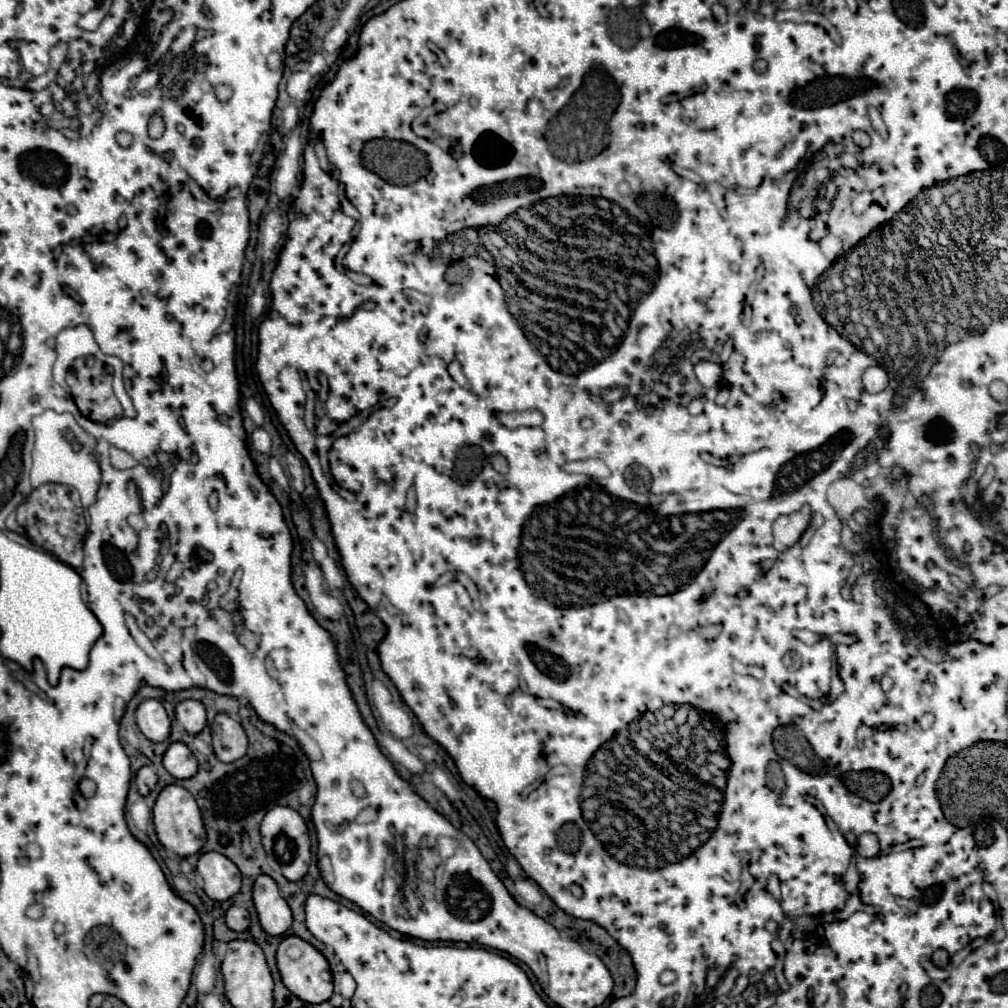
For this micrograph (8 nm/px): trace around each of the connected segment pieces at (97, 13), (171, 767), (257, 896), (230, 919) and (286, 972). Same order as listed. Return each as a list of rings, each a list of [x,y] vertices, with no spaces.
[[[94,8],[86,14],[86,18],[80,18],[78,26],[86,31],[95,31],[105,16],[104,11]]]
[[[173,742],[167,748],[163,756],[163,766],[175,778],[193,778],[197,774],[197,758],[183,742]]]
[[[261,874],[255,880],[253,902],[259,914],[259,922],[267,934],[279,936],[291,928],[293,922],[291,908],[285,902],[285,898],[279,894],[279,886],[271,876]]]
[[[231,906],[225,914],[225,922],[235,932],[245,932],[249,928],[249,912],[239,906]]]
[[[299,936],[283,938],[283,942],[279,944],[279,950],[277,950],[277,966],[279,966],[279,972],[281,972],[281,978],[283,978],[285,986],[295,996],[299,996],[301,1000],[305,1000],[309,1004],[321,1004],[321,1002],[331,998],[333,976],[331,976],[329,962],[325,960],[325,956],[315,946],[301,940]]]

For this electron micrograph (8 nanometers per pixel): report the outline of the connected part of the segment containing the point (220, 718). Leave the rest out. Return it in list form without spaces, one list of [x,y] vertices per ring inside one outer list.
[[[219,712],[213,722],[213,750],[221,762],[235,762],[247,752],[247,734],[235,718]]]

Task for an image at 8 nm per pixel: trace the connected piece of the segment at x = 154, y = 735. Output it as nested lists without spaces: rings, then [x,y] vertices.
[[[145,700],[139,704],[137,726],[151,742],[163,742],[171,732],[171,720],[159,700]]]

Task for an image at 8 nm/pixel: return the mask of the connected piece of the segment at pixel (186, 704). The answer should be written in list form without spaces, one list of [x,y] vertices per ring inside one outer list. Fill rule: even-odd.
[[[183,700],[175,708],[175,714],[177,714],[177,722],[183,724],[189,734],[199,734],[207,724],[205,706],[199,700]]]

